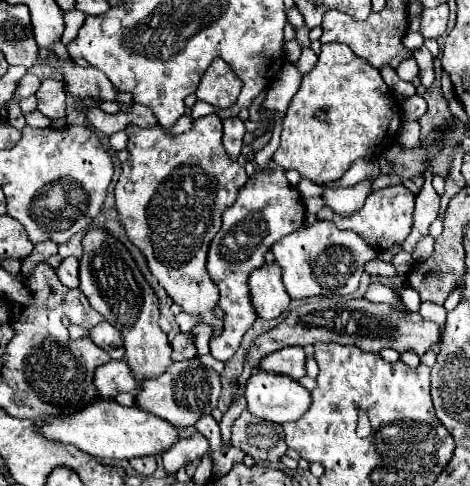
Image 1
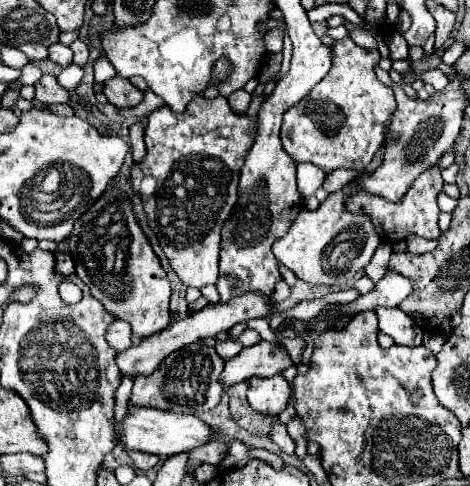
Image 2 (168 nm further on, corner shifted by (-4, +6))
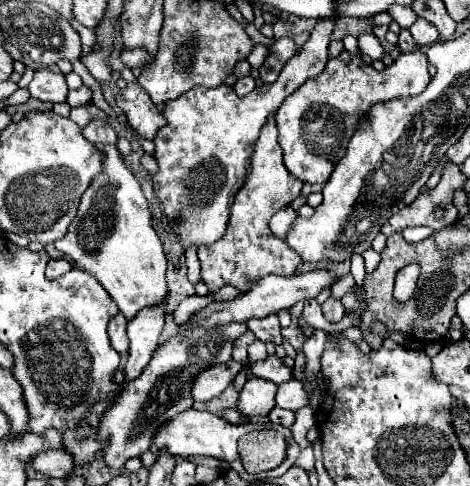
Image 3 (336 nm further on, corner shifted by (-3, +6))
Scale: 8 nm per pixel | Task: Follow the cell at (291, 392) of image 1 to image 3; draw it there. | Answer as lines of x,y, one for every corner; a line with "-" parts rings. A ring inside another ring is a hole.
253,376
245,382
243,390
239,392
237,410
247,418
267,416
275,406
275,392
277,384

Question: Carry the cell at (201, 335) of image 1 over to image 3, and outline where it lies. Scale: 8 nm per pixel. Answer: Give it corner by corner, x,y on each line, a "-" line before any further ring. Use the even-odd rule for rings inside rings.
251,332
243,334
235,344
233,344
233,360
235,362
245,362
247,360
247,346
255,342
255,336

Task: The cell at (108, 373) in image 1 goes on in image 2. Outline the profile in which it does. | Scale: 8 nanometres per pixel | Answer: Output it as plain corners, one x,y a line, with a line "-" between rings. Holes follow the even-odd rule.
248,292
244,296
238,296
238,298
230,300
230,302
220,302
216,306
204,306
202,310
198,310
198,312
186,316
186,318
172,320
166,330
162,330
162,332
142,340
140,344
134,344
128,350
120,352
116,356
116,364
118,364
120,372
122,372
122,376
128,376
128,378
148,376
160,366
160,362
168,354
176,352
176,350
182,350
182,348
186,348
188,344
192,344
192,342
196,342
200,338
208,338
208,336
216,336
220,332
226,332
238,322
248,322
252,318
262,318
262,316
268,314
268,306
270,306
270,300
264,298
262,294
256,294
256,292

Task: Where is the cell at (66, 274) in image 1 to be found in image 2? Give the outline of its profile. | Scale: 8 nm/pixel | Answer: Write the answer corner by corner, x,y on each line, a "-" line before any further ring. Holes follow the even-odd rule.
54,252
56,256
56,272
62,276
74,274
74,260
70,252

